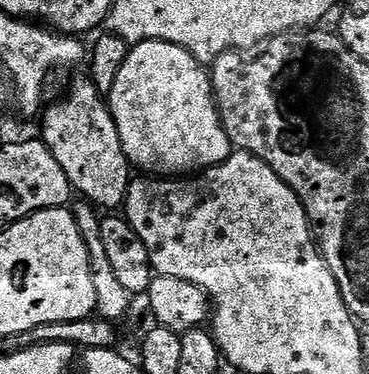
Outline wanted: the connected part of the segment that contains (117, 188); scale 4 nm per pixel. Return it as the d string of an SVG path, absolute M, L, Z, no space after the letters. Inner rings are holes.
M83 76L68 88L60 102L49 106L41 114L41 140L49 152L53 152L53 160L61 164L65 176L69 176L72 191L80 199L104 211L107 209L107 212L114 211L111 210L114 206L122 207L133 181L133 167L123 151L108 99L99 93L90 77Z

